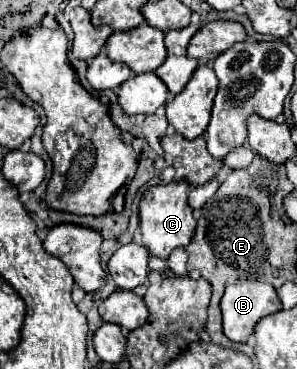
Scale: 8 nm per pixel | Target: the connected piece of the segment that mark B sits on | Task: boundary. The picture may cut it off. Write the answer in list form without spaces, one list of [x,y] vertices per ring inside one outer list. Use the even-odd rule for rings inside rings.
[[[237,280],[225,286],[221,298],[223,334],[233,342],[247,342],[253,334],[253,326],[269,314],[281,310],[277,292],[267,282]]]

